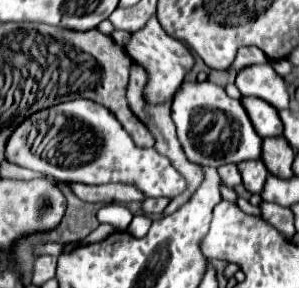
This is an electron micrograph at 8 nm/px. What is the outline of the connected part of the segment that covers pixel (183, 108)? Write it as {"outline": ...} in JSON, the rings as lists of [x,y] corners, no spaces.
{"outline":[[[183,82],[175,92],[173,122],[187,158],[201,166],[219,168],[221,164],[241,164],[245,160],[259,160],[263,138],[255,132],[241,100],[233,100],[213,82]]]}

